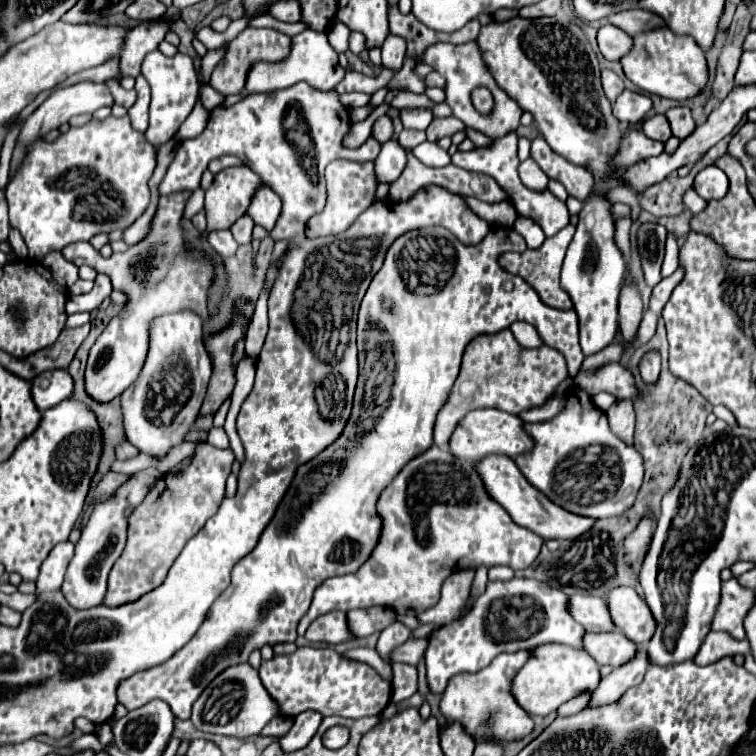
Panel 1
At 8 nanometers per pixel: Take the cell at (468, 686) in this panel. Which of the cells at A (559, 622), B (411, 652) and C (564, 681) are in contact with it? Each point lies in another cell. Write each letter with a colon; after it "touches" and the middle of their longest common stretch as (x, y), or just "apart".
A: touches (483, 667)
B: apart
C: touches (512, 687)

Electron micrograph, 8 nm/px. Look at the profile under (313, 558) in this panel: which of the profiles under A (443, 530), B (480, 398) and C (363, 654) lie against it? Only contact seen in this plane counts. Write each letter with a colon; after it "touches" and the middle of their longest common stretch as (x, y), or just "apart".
A: touches (377, 542)
B: touches (458, 375)
C: apart

